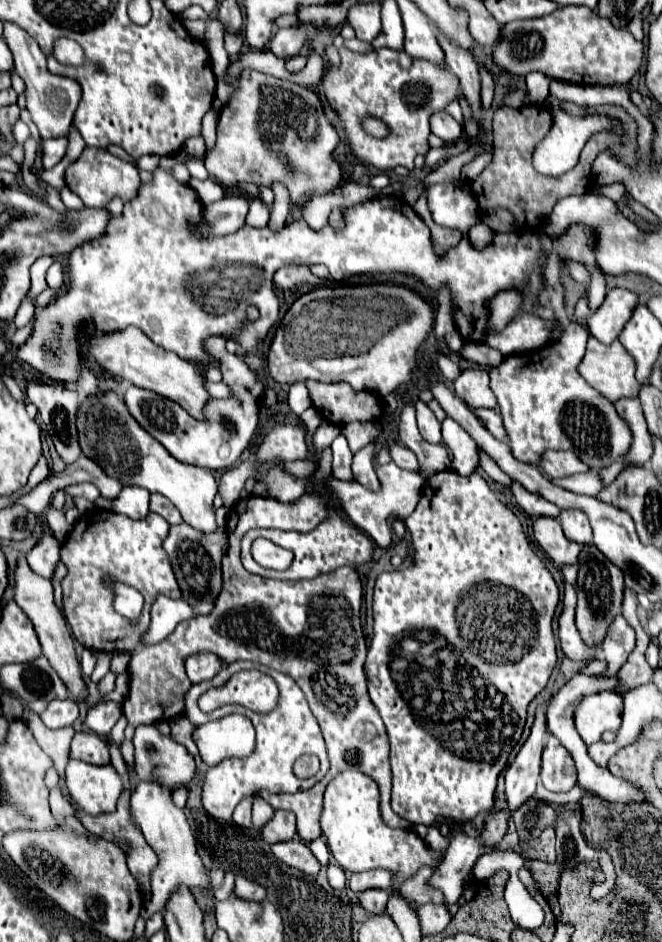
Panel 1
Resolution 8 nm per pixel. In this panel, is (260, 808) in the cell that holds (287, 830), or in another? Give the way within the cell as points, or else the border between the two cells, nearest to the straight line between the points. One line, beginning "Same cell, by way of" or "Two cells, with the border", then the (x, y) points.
Two cells, with the border (259, 831), (259, 828), (261, 828), (263, 824), (267, 824), (267, 822), (269, 822), (269, 820), (273, 818), (273, 814), (275, 814), (276, 811)

